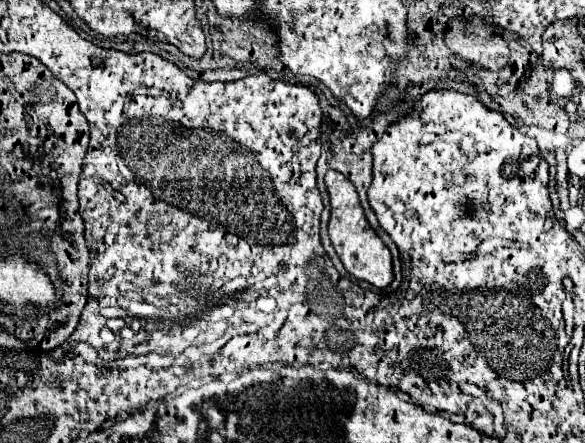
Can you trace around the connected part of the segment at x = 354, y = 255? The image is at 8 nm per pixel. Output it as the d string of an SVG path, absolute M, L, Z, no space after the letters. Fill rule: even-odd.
M328 170L326 186L330 192L330 204L332 204L332 214L330 214L330 224L328 224L330 240L332 240L334 250L338 252L344 268L358 280L364 280L376 288L386 288L394 280L392 256L390 256L390 250L386 248L386 244L378 238L378 234L368 224L354 184L338 170Z

